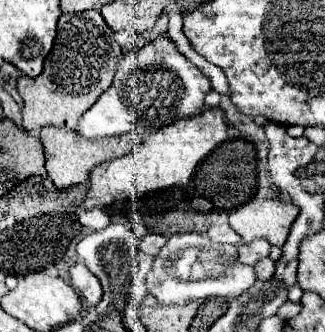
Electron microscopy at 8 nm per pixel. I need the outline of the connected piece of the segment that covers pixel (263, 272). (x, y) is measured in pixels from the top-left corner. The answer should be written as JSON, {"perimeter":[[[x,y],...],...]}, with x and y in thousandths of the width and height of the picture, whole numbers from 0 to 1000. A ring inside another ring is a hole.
{"perimeter":[[[812,774],[806,786],[794,786],[782,798],[782,810],[788,810],[788,840],[825,846],[837,834],[837,822],[843,822],[843,786],[831,774]]]}

